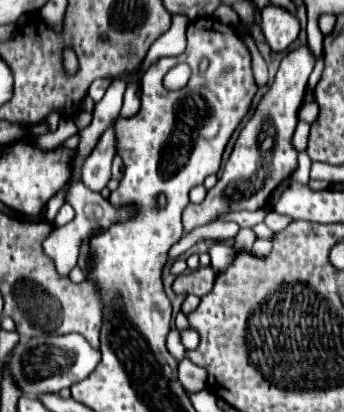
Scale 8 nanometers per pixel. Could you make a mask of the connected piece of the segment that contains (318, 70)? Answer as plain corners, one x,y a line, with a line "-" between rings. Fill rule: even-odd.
318,56
318,58
316,58
316,66
314,66
314,70
312,70
312,74
310,74
310,80
308,80
308,88
310,88
310,90
316,88
320,76
322,76
322,70
324,70
324,56

